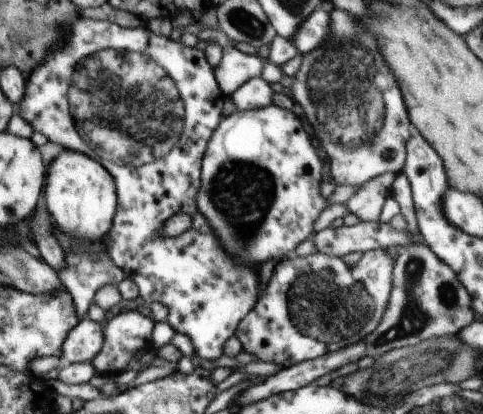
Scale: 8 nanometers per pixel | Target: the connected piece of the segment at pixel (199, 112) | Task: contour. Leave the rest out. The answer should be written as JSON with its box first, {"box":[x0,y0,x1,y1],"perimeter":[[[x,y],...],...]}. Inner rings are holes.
{"box":[18,16,260,365],"perimeter":[[[79,16],[70,24],[69,28],[63,31],[62,36],[63,39],[57,43],[55,50],[51,51],[45,61],[39,63],[37,69],[33,70],[27,77],[26,90],[21,103],[18,105],[19,115],[31,125],[34,131],[43,133],[48,141],[104,162],[107,171],[110,172],[111,177],[115,180],[118,197],[112,228],[106,237],[109,240],[106,243],[109,257],[113,259],[113,263],[119,266],[127,277],[133,279],[139,289],[139,296],[142,297],[147,305],[153,301],[159,301],[159,303],[163,303],[168,307],[168,322],[177,332],[188,335],[193,347],[195,347],[195,354],[205,360],[205,365],[209,365],[225,353],[227,339],[234,335],[236,327],[243,317],[255,307],[260,296],[259,275],[256,268],[253,267],[251,269],[251,267],[245,267],[243,263],[235,263],[235,259],[231,259],[231,255],[227,255],[227,251],[219,243],[219,237],[215,235],[215,231],[211,229],[207,219],[197,209],[197,199],[195,199],[199,195],[199,187],[201,187],[201,166],[203,157],[205,157],[205,150],[213,131],[221,121],[221,111],[223,111],[223,105],[227,97],[221,91],[214,74],[214,68],[209,65],[204,51],[197,49],[195,46],[185,46],[180,41],[157,35],[145,23],[132,29],[121,27],[109,20],[93,20]],[[177,214],[189,215],[193,219],[193,225],[191,225],[191,229],[187,229],[181,235],[169,236],[165,231],[166,223]]]}

